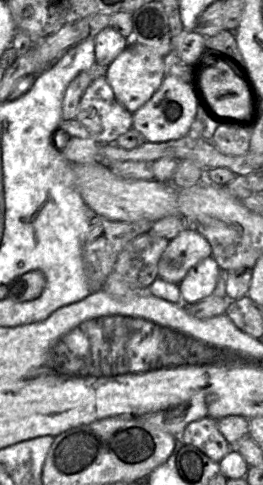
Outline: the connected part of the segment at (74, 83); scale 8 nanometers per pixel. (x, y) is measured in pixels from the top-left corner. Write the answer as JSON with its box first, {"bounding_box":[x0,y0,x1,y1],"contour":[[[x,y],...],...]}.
{"bounding_box":[62,63,107,120],"contour":[[[95,63],[91,68],[88,70],[80,72],[67,86],[63,100],[62,100],[62,120],[72,120],[75,119],[79,101],[87,89],[87,87],[98,77],[105,75],[106,76],[106,69],[107,67],[101,66]]]}

